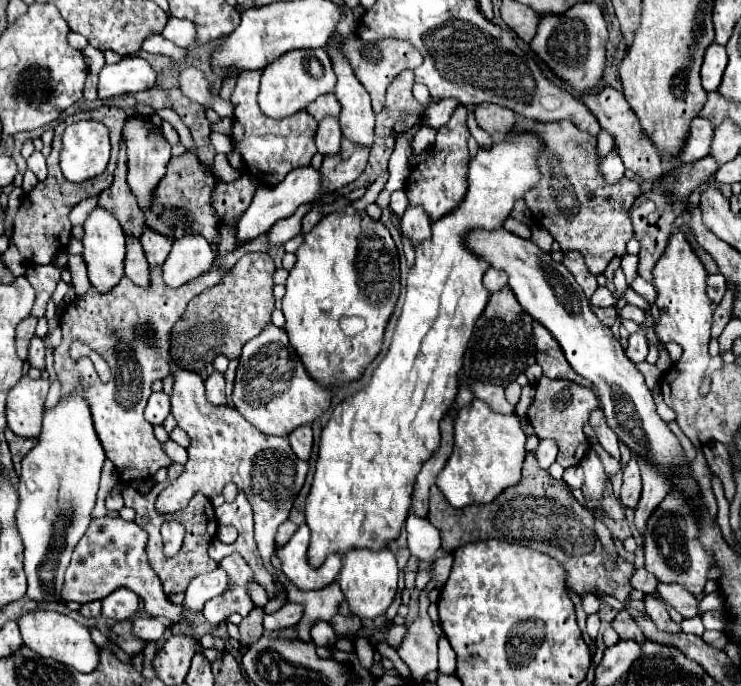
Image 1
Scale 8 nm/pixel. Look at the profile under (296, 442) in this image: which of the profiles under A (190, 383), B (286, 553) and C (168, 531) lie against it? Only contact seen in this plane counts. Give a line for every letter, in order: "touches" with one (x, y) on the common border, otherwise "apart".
A: touches (293, 451)
B: apart
C: apart

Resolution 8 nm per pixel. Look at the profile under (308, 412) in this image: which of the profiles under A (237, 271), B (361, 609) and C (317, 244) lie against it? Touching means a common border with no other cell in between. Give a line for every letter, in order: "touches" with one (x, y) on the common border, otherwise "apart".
A: touches (252, 338)
B: apart
C: touches (303, 363)

